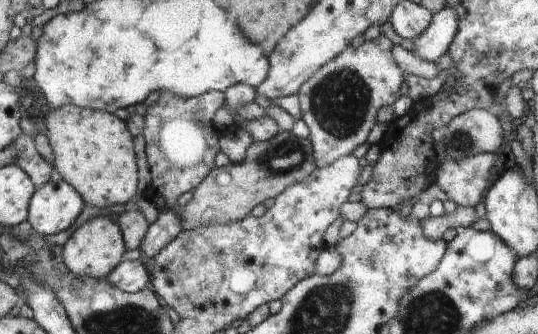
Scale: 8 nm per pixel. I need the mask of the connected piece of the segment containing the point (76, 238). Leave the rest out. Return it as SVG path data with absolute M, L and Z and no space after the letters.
M102 215L94 217L82 224L68 238L63 246L63 259L67 267L79 277L94 277L95 279L106 279L116 267L119 266L126 248L118 228L118 222L111 221Z

